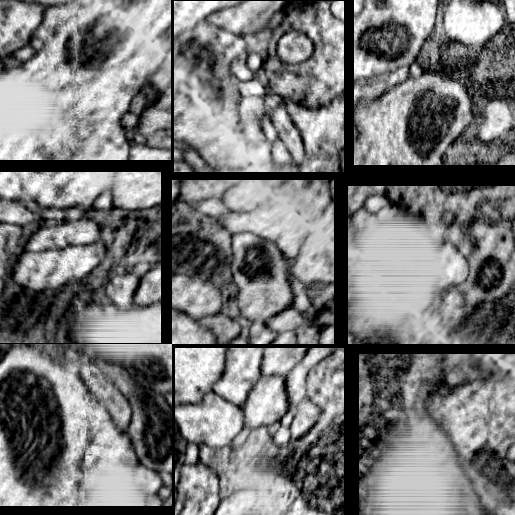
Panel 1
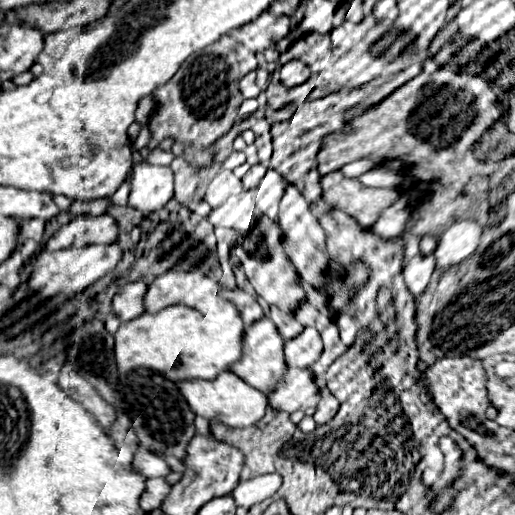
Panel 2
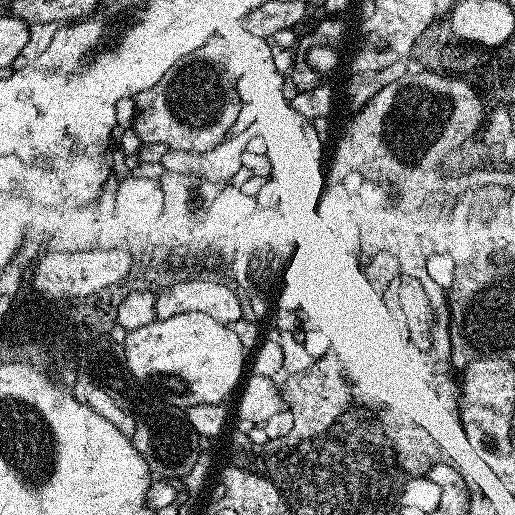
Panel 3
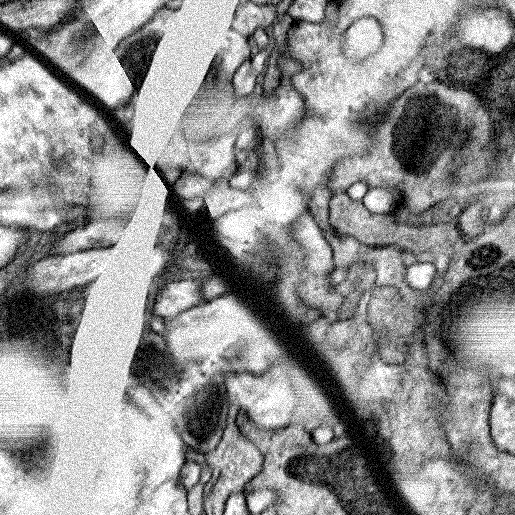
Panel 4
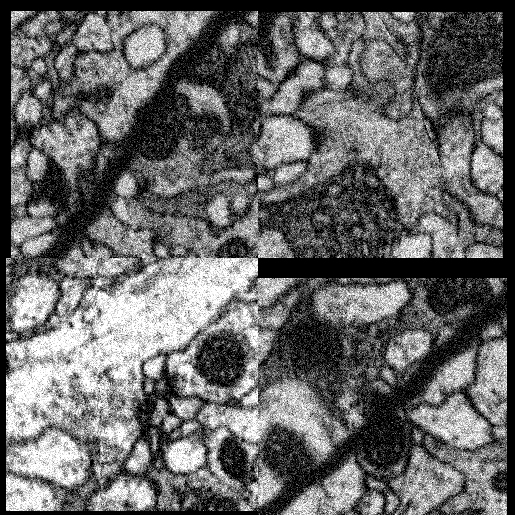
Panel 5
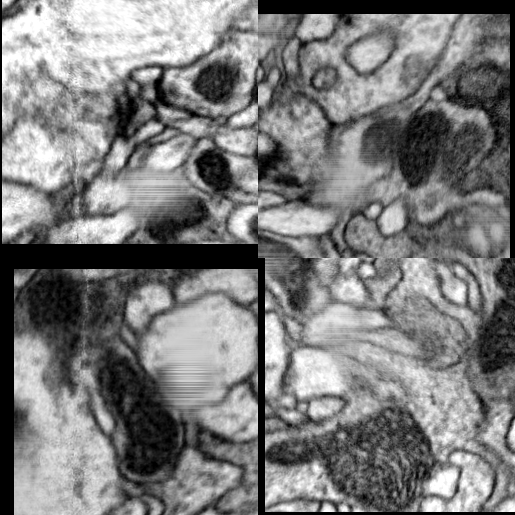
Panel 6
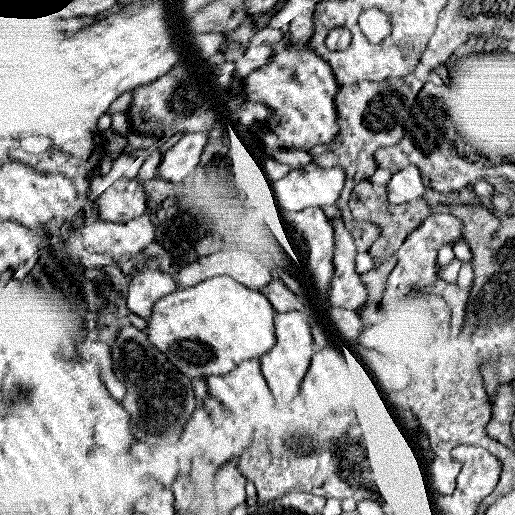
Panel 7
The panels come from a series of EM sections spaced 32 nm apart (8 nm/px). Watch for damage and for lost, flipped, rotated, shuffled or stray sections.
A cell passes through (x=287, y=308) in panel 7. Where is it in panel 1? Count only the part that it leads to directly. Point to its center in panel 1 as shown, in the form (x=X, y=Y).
(x=226, y=330)

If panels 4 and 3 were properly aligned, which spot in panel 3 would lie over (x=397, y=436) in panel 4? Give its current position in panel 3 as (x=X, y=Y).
(x=403, y=436)

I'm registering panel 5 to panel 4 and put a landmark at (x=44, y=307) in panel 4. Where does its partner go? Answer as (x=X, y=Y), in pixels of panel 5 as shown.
(x=328, y=340)

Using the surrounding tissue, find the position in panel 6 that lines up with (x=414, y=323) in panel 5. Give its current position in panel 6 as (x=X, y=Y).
(x=151, y=274)

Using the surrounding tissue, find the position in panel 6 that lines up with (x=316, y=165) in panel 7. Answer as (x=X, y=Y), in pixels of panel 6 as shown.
(x=317, y=200)

